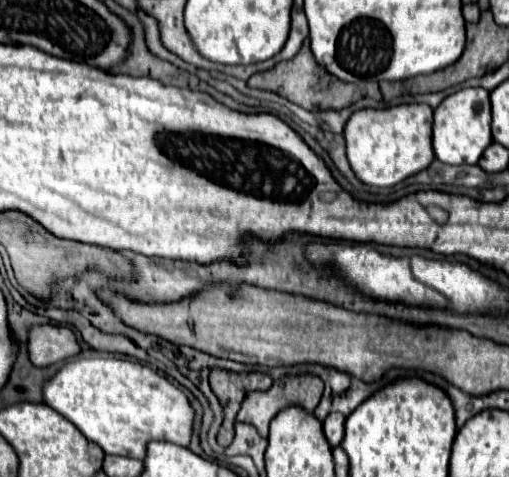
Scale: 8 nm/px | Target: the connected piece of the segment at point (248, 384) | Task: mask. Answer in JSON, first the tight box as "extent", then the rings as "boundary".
{"extent":[209,369,273,447],"boundary":[[[211,369],[209,377],[211,389],[219,397],[219,401],[225,407],[225,421],[219,429],[217,441],[219,445],[227,447],[233,439],[233,427],[235,427],[235,417],[241,407],[241,401],[245,399],[247,391],[265,391],[271,387],[273,379],[267,373],[235,373],[235,371],[225,371],[225,369]]]}

